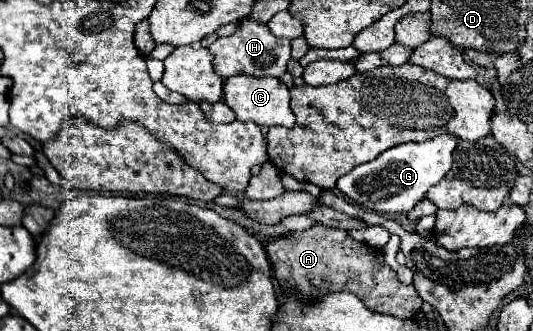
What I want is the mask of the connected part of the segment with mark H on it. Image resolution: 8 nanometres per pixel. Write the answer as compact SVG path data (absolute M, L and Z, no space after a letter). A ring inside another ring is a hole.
M251 17L243 19L233 35L219 37L209 49L215 55L215 71L223 79L229 79L239 73L253 77L281 77L287 71L287 63L291 59L291 41L275 37L265 23L259 23Z

